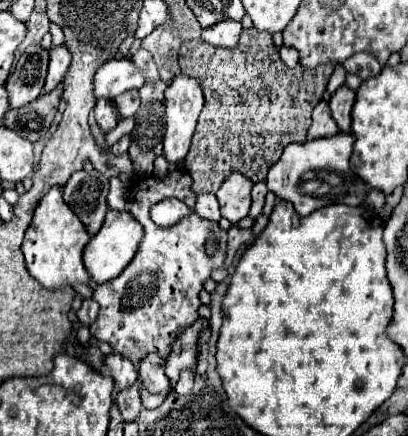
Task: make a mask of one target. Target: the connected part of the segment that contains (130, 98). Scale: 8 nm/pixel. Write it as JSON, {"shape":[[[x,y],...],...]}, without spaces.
{"shape":[[[127,90],[123,94],[119,94],[115,98],[115,106],[117,106],[117,112],[123,116],[123,118],[133,118],[135,112],[139,110],[139,90]]]}

